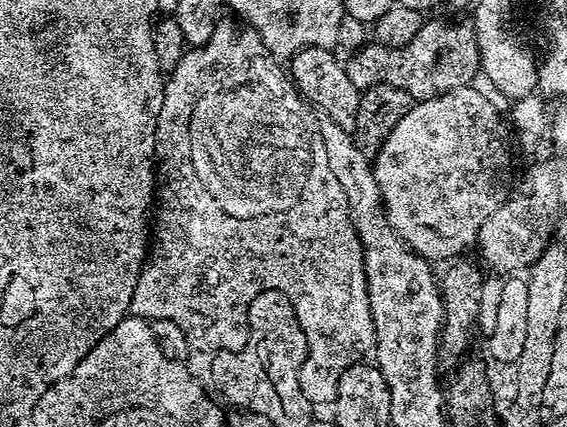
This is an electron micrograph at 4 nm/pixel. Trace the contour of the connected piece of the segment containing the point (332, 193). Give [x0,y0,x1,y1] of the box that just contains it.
[130,20,375,407]

